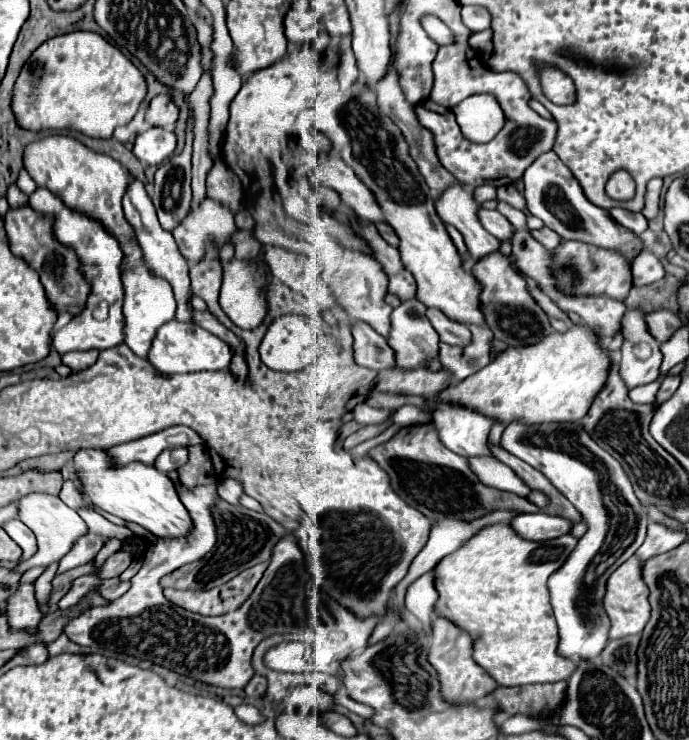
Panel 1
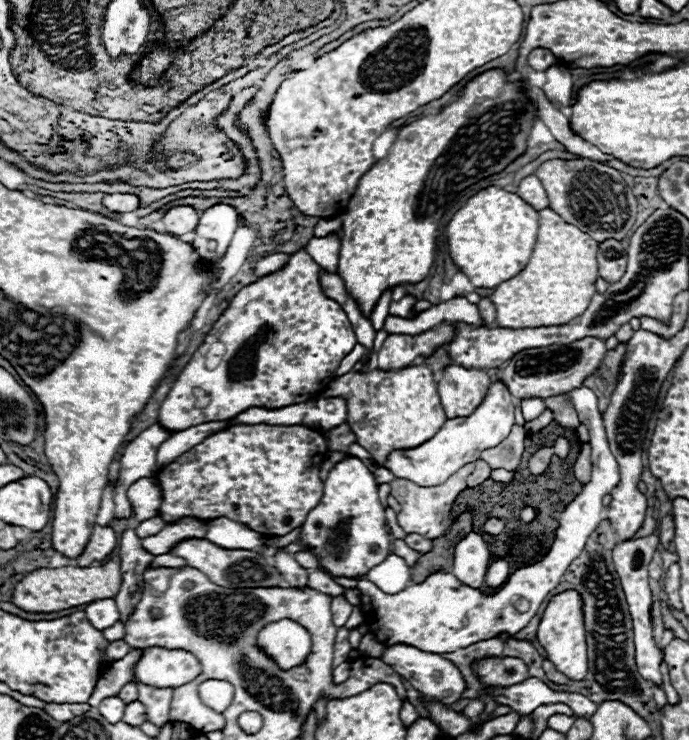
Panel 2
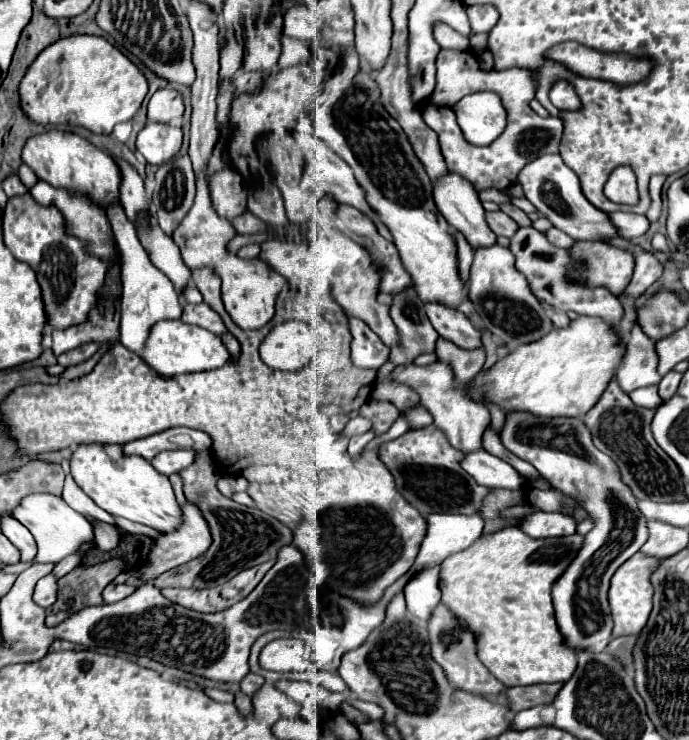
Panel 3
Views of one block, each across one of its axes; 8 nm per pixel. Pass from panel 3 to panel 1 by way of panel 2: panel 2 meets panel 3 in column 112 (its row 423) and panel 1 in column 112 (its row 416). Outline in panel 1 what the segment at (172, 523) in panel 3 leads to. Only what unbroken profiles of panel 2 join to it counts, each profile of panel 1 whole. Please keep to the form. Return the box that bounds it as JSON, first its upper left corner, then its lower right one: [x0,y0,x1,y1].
[74,448,192,538]

